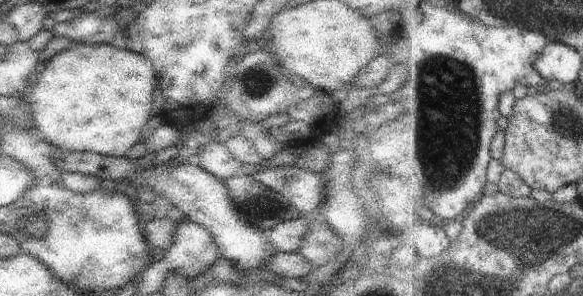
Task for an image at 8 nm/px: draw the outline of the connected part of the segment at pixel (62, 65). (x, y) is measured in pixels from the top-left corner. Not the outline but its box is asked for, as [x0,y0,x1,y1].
[26,42,158,157]

